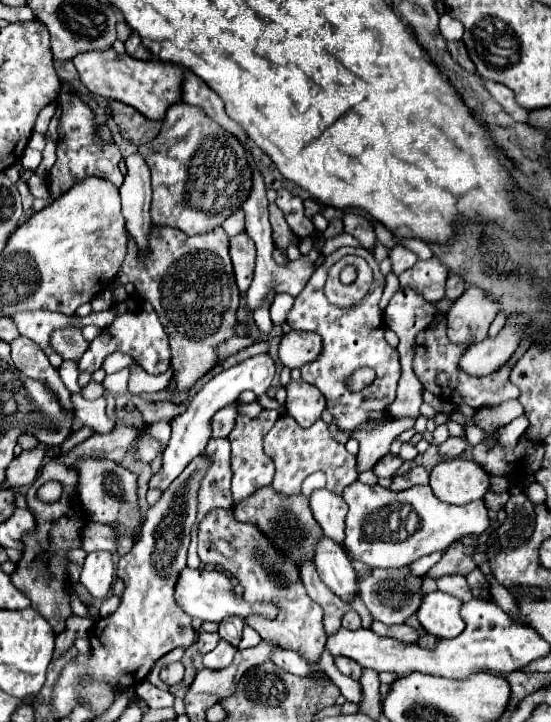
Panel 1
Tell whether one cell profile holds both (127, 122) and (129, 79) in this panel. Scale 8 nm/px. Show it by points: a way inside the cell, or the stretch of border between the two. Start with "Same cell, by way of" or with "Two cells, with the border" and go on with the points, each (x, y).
Two cells, with the border (108, 100), (126, 103), (126, 105), (137, 109), (148, 119), (162, 122)

